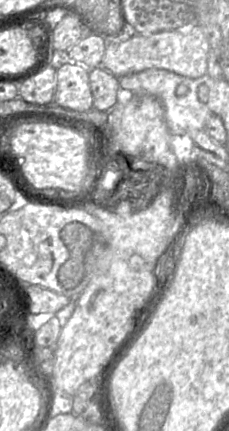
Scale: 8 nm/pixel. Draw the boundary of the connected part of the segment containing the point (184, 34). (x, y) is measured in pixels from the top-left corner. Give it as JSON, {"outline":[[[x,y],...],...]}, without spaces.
{"outline":[[[197,24],[153,34],[135,34],[121,43],[110,43],[102,58],[102,67],[116,77],[139,73],[147,69],[164,69],[196,79],[207,73],[210,46]]]}

